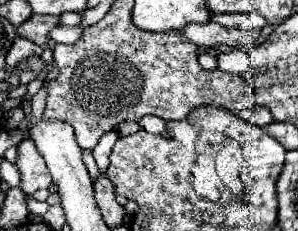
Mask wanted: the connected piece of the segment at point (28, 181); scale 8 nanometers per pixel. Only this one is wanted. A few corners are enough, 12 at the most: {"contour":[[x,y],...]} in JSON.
{"contour":[[30,138],[18,146],[22,192],[50,186],[50,172]]}

